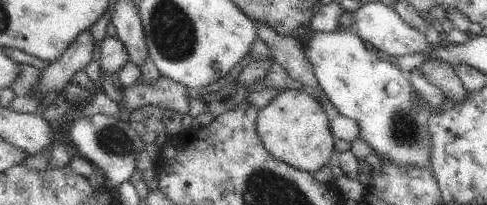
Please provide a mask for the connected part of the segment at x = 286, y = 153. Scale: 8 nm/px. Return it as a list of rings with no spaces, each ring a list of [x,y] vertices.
[[[300,87],[290,88],[276,95],[258,111],[256,132],[264,148],[274,158],[294,168],[314,173],[333,162],[336,140],[330,130],[330,121],[317,99]]]

